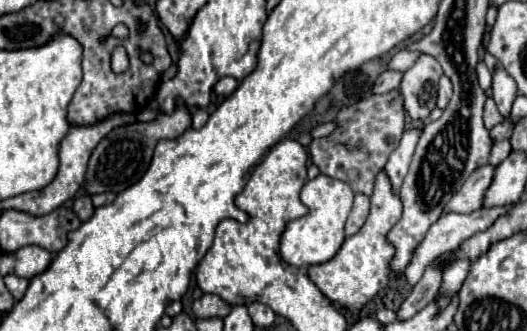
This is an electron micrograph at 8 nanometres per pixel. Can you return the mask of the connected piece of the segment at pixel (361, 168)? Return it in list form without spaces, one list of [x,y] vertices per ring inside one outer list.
[[[398,90],[370,96],[342,108],[334,120],[336,130],[330,136],[312,140],[308,146],[312,162],[322,174],[346,182],[356,194],[372,194],[374,176],[384,168],[390,152],[400,142],[404,132],[404,106]]]

